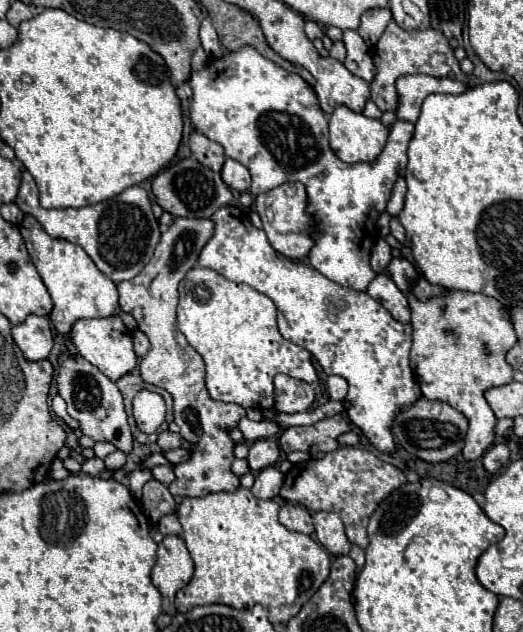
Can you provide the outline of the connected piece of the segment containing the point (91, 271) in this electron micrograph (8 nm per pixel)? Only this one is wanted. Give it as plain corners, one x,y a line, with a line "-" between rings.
25,215
25,219
19,225
19,231
25,239
27,251
31,255
33,265
37,267
51,299
53,299
53,311
49,319
55,323
57,331
61,335
69,335
71,325
77,319
91,319
91,317
109,317
109,315
119,315
119,295
115,283
103,275
91,257
75,243
69,243
65,239
53,239
49,237
43,227
37,223
35,217

